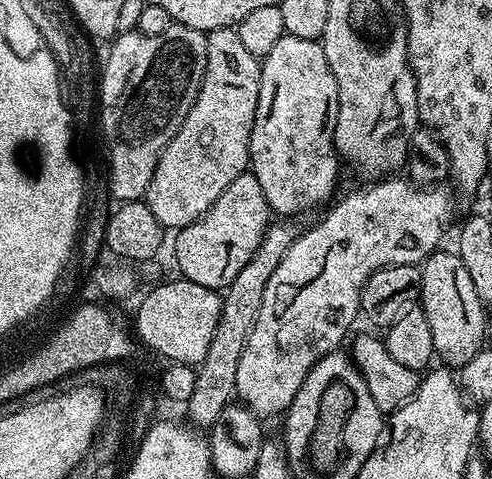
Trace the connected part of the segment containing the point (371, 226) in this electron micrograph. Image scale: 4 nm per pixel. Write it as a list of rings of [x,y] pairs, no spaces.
[[[393,175],[388,179],[381,179],[376,183],[368,184],[371,186],[367,189],[357,189],[354,193],[347,194],[341,202],[338,200],[328,210],[330,213],[318,225],[311,226],[306,233],[304,230],[295,239],[295,243],[291,243],[291,247],[287,251],[287,255],[283,255],[279,267],[275,267],[275,275],[271,275],[271,279],[267,283],[267,291],[263,291],[263,307],[259,307],[259,319],[255,319],[255,327],[251,327],[251,335],[247,339],[247,347],[243,347],[243,355],[239,359],[239,371],[237,372],[236,396],[239,398],[240,404],[246,405],[258,417],[268,419],[268,417],[275,416],[276,413],[277,416],[284,414],[285,410],[289,408],[289,405],[295,399],[295,395],[299,395],[299,387],[303,387],[303,379],[307,379],[311,367],[315,367],[315,363],[319,359],[323,359],[327,354],[342,348],[341,340],[345,336],[347,336],[346,338],[350,336],[349,328],[352,327],[353,320],[359,317],[361,313],[361,292],[369,276],[388,265],[420,266],[426,257],[438,252],[440,245],[437,244],[444,239],[445,228],[453,221],[452,191],[444,189],[446,186],[441,183],[432,187],[415,187],[414,182],[408,179],[400,181],[401,179],[400,176]]]

